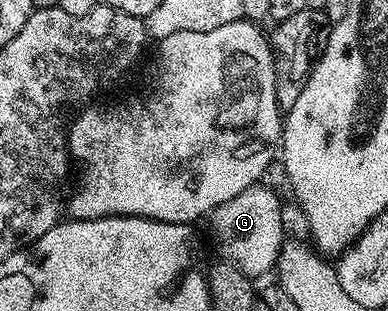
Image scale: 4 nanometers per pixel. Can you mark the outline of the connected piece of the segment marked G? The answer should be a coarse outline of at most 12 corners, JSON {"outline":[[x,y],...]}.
{"outline":[[265,183],[208,214],[217,257],[272,274],[287,240]]}

